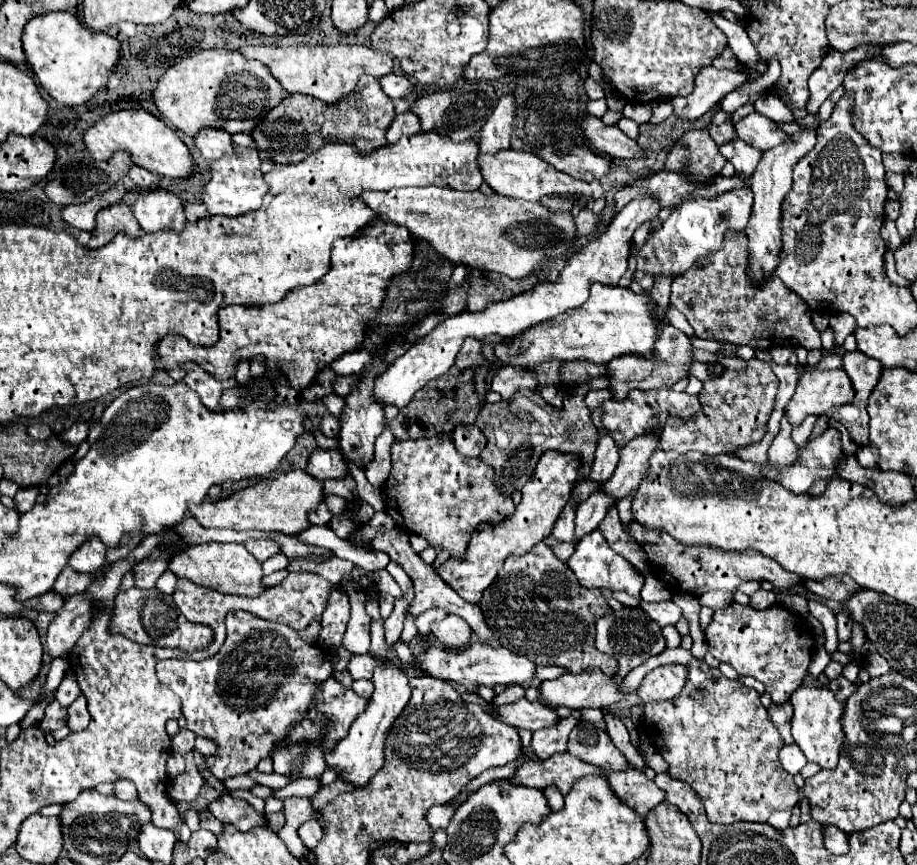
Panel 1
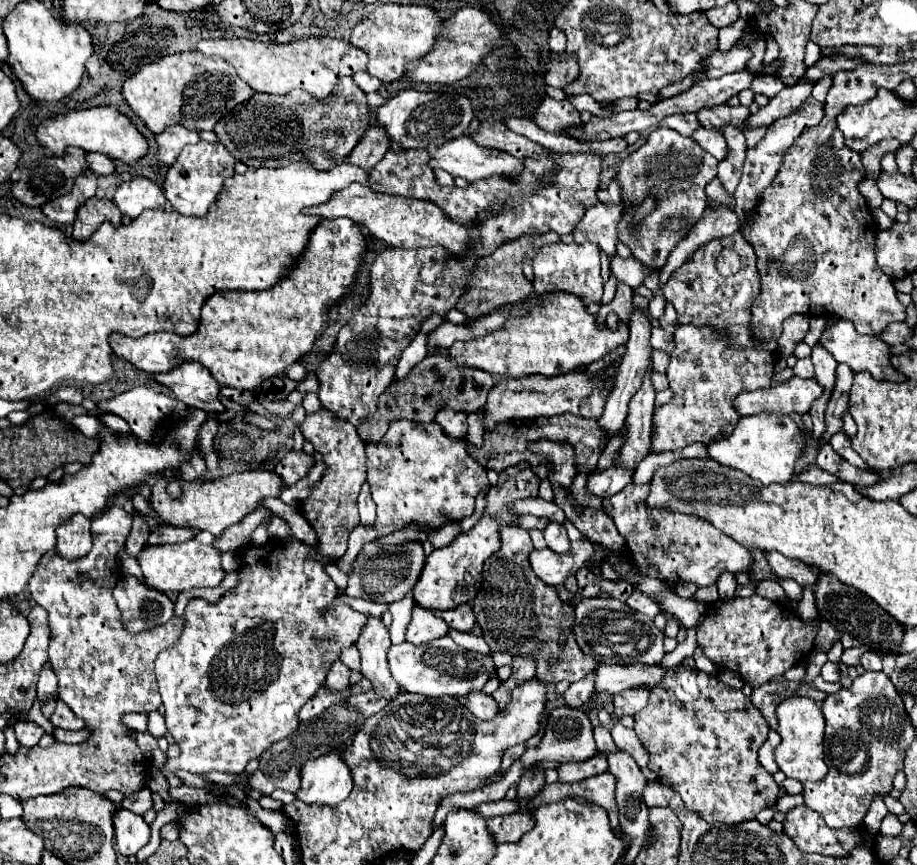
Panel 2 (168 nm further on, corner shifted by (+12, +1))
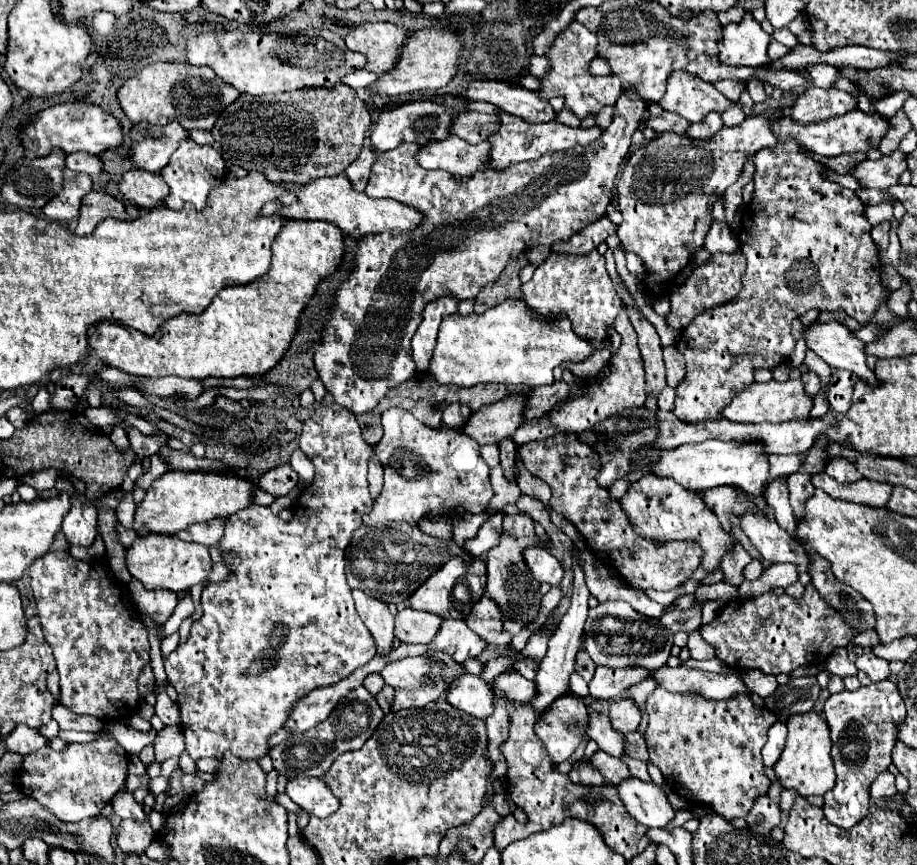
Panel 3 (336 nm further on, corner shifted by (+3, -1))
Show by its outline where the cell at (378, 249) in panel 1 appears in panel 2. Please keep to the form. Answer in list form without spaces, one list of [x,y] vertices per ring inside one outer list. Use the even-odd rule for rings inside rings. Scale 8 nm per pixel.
[[[345,218],[323,220],[311,232],[309,244],[297,268],[277,286],[265,292],[217,292],[203,310],[199,330],[191,336],[153,332],[143,338],[113,334],[111,348],[139,370],[171,372],[185,360],[201,362],[221,386],[259,388],[265,380],[285,376],[285,370],[311,352],[327,328],[327,310],[345,298],[367,252],[367,236],[359,224]]]

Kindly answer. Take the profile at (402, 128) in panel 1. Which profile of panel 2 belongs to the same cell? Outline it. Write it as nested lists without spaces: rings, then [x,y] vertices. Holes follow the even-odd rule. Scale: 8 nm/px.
[[[373,124],[359,140],[359,144],[353,148],[347,162],[359,164],[361,168],[373,168],[389,148],[391,148],[389,134],[385,132],[385,128],[379,128],[379,124]]]

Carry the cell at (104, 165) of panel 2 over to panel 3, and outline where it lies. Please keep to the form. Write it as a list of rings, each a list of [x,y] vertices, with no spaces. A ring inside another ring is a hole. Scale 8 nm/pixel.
[[[74,152],[66,156],[66,168],[74,172],[84,172],[88,176],[98,176],[102,172],[102,162],[98,156],[90,156],[86,152]]]

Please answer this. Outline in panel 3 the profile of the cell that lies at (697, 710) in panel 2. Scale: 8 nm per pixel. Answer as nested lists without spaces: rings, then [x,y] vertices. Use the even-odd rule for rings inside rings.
[[[656,688],[646,698],[644,710],[648,714],[644,738],[650,752],[650,762],[660,768],[670,790],[680,798],[686,798],[686,802],[710,806],[722,818],[744,818],[754,800],[768,792],[770,780],[764,774],[760,748],[766,744],[768,728],[776,722],[776,716],[766,708],[754,706],[748,694],[728,700],[706,700],[700,694],[672,694]]]

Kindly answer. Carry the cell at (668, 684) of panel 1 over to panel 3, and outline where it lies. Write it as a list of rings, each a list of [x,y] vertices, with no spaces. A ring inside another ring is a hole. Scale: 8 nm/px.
[[[614,700],[610,706],[610,724],[616,732],[634,732],[640,726],[640,710],[632,700]]]

